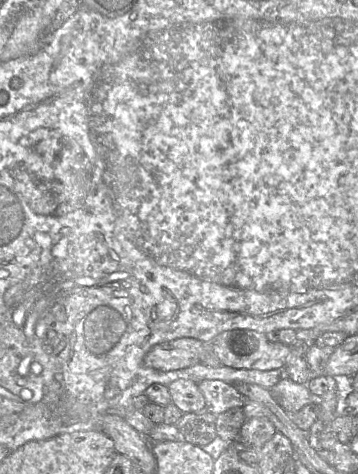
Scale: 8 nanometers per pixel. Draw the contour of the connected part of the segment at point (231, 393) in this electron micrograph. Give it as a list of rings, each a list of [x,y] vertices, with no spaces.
[[[203,380],[198,387],[205,398],[206,410],[215,415],[233,408],[243,408],[247,402],[235,385],[222,380]]]

